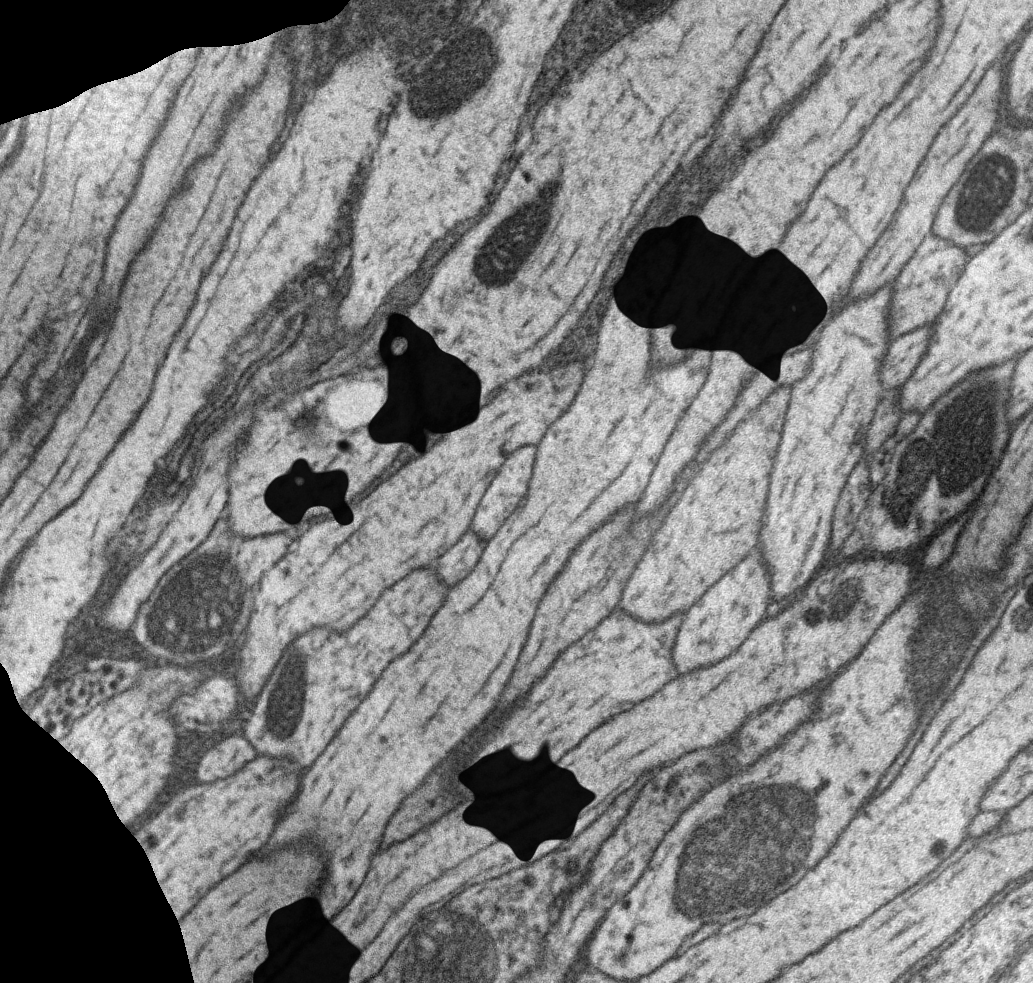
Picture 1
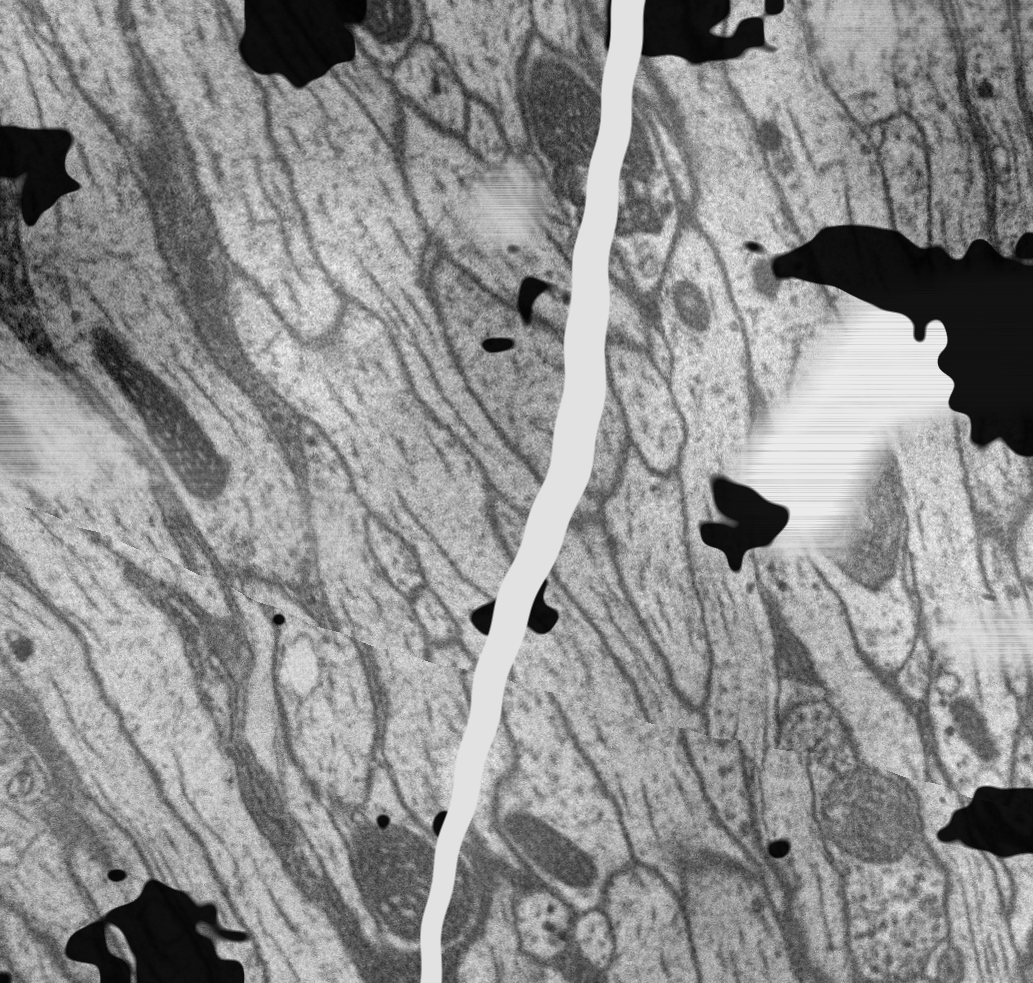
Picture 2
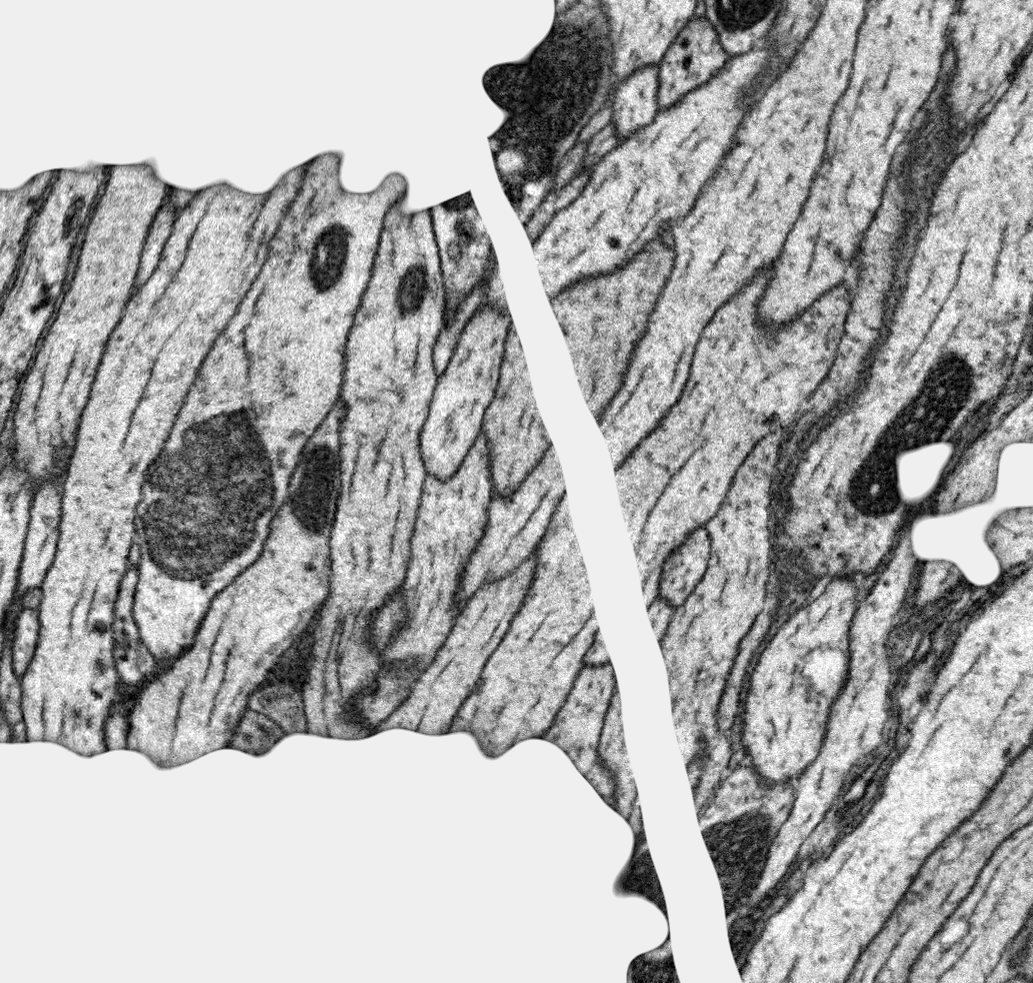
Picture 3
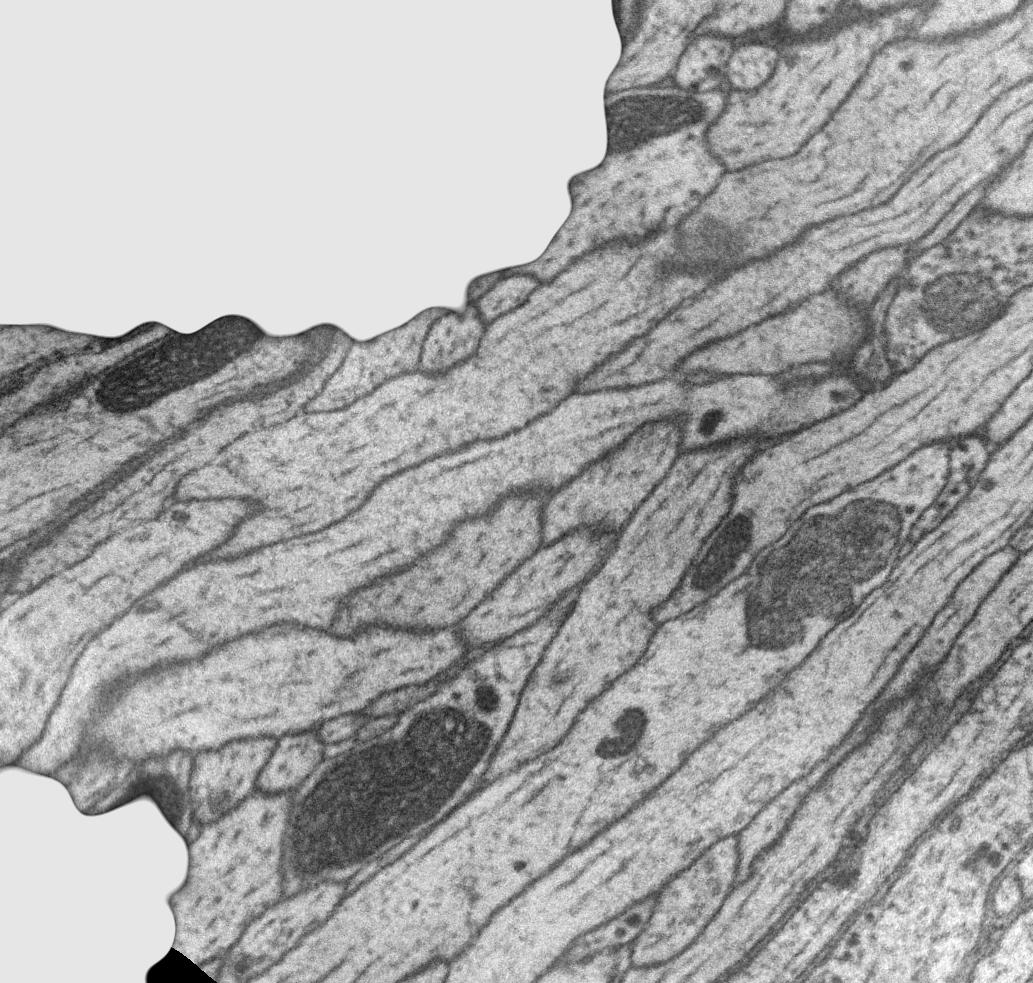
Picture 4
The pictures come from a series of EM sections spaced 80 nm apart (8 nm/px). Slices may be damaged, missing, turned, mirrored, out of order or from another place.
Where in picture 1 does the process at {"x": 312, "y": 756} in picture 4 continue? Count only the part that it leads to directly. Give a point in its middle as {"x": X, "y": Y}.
{"x": 905, "y": 352}

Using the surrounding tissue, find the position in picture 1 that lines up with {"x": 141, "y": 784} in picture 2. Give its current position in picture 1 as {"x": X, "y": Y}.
{"x": 163, "y": 300}

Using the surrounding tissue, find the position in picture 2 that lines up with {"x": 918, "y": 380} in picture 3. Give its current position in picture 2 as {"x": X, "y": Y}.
{"x": 140, "y": 343}

